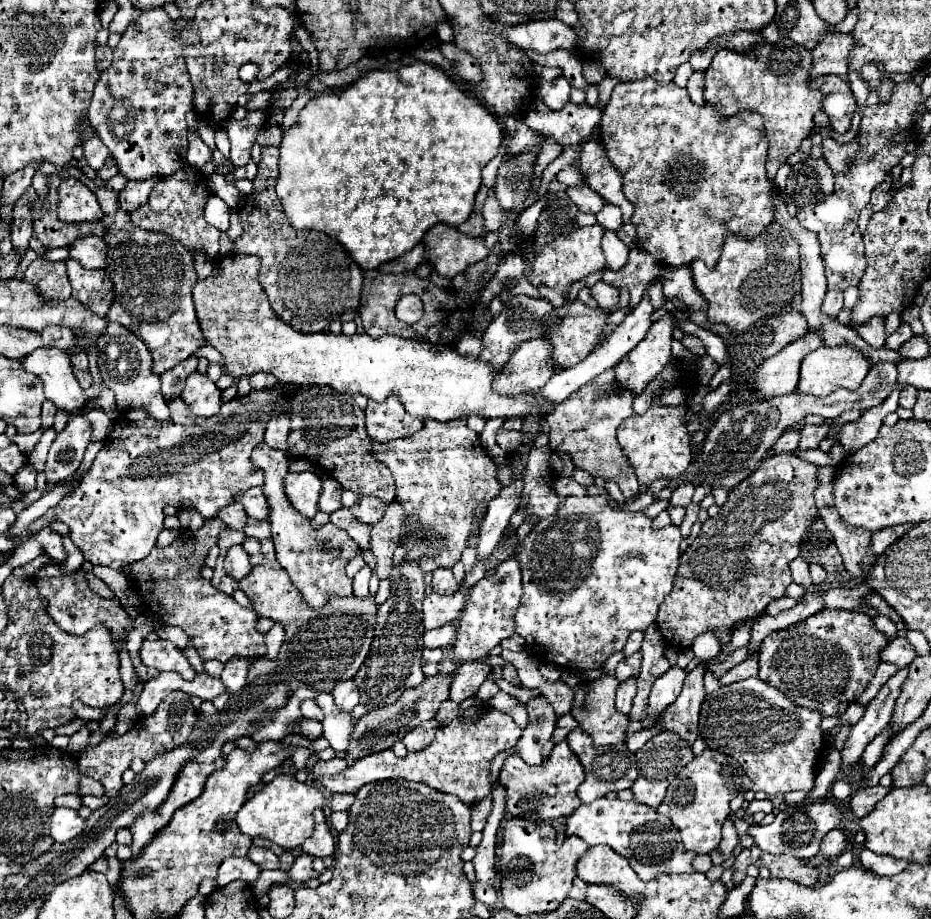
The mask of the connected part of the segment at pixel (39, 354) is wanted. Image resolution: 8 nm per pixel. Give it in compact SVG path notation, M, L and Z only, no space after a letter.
M39 349L21 363L29 373L35 373L43 381L45 395L57 409L71 415L87 407L89 399L71 373L69 353L59 349Z

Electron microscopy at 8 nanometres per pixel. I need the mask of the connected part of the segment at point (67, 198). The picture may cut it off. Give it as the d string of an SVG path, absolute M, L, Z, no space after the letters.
M67 179L61 183L57 214L68 223L99 221L103 217L97 197L77 179Z

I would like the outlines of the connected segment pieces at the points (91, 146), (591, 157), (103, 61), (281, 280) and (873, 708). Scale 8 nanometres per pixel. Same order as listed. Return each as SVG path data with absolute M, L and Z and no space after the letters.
M89 137L85 143L83 143L83 157L87 159L87 165L91 167L91 169L101 169L103 167L103 163L105 163L105 159L109 157L109 153L107 153L107 147L99 141L99 137Z
M587 141L581 145L579 169L587 175L587 183L595 189L605 201L617 205L623 213L623 223L629 223L629 215L633 213L633 205L625 199L621 191L619 171L611 165L605 149L599 141Z
M107 45L97 47L97 71L99 73L111 65L111 59L113 59L113 49L109 49Z
M263 147L255 191L243 199L243 237L235 241L235 253L261 257L259 283L263 285L271 309L295 331L321 333L347 309L357 309L361 299L363 271L343 249L343 245L321 231L297 231L289 225L281 201L275 195L279 177L279 149Z
M903 667L899 673L895 673L879 689L877 697L867 705L863 719L851 727L851 733L841 751L841 771L845 771L845 773L851 771L859 763L865 747L889 725L895 697L899 697L899 689L905 679L907 679L907 667Z

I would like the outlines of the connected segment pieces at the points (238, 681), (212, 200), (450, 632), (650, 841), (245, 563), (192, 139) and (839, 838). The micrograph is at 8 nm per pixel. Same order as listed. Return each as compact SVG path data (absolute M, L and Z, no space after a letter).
M233 657L229 663L225 663L221 681L223 681L223 685L227 687L229 693L239 691L245 685L247 669L249 669L247 657Z
M217 195L209 197L209 201L205 205L205 219L213 227L217 227L219 231L227 231L229 229L229 207L227 207L227 203Z
M447 623L447 625L439 627L439 629L427 631L423 635L423 647L427 647L427 649L435 649L435 647L445 649L445 647L451 645L453 639L455 639L455 625Z
M597 799L583 803L567 817L565 833L581 837L587 845L609 845L615 853L629 859L629 865L643 881L651 881L663 873L693 873L691 861L695 853L687 851L679 841L679 831L673 827L671 819L637 801Z
M235 545L225 555L225 573L237 581L241 581L245 575L251 573L249 555L245 553L243 545Z
M189 131L187 133L187 141L189 141L189 155L187 155L189 165L203 167L207 161L211 161L209 147L201 141L201 137L195 131Z
M841 827L833 829L831 833L827 833L825 837L825 843L821 845L821 851L829 857L829 859L835 859L839 853L843 853L847 849L847 835Z

